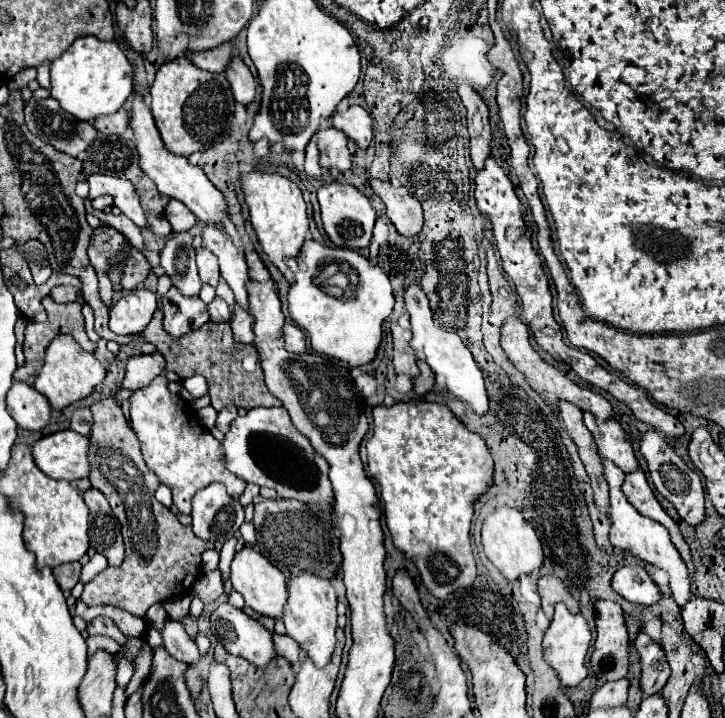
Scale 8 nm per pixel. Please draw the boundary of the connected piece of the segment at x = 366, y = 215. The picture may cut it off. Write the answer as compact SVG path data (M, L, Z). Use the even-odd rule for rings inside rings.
M331 182L319 188L317 192L319 204L321 204L321 218L323 218L323 228L327 232L327 236L331 238L331 242L335 246L341 248L367 248L371 242L371 230L375 224L375 210L369 202L369 198L359 192L355 186L351 184L341 184L341 182Z

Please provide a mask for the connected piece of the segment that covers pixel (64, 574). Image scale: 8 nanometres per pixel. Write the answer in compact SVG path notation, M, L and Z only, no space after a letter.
M69 562L69 564L61 564L57 568L53 568L53 576L59 584L61 590L71 590L81 576L81 564L79 562Z

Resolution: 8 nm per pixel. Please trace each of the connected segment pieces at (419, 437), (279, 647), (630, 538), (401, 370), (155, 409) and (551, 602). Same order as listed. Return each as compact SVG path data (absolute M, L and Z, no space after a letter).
M397 402L395 406L373 408L373 438L367 440L367 464L369 474L381 486L383 510L393 544L417 566L423 584L435 598L447 598L455 590L467 588L477 578L477 566L471 550L471 516L473 502L493 484L493 458L485 442L471 430L467 430L447 406L437 402L415 402L417 416L409 414L409 402Z
M273 633L273 641L277 654L287 659L292 666L299 661L300 647L295 640L288 635Z
M601 458L603 460L603 470L605 470L605 480L609 484L609 492L611 492L611 506L609 506L609 518L611 518L611 544L617 546L617 548L623 548L635 556L639 556L641 560L657 566L657 568L663 568L669 576L671 576L671 592L677 600L679 606L683 606L689 598L691 598L691 588L689 588L689 572L687 572L687 566L685 562L681 560L677 548L673 546L673 542L669 540L669 534L667 534L667 528L661 526L659 522L655 520L649 520L645 516L641 516L631 504L629 500L625 500L625 494L621 492L621 484L623 484L623 478L625 474L621 472L621 468L617 468L615 464L609 464L609 460Z
M391 324L393 334L393 368L395 374L407 374L415 378L419 374L415 350L411 348L411 330L401 328L399 324Z
M165 374L157 376L153 384L135 390L129 398L131 428L135 430L141 442L141 452L147 466L157 474L161 484L171 488L173 504L183 514L191 512L193 494L213 482L221 482L227 488L227 494L231 494L231 498L237 500L243 494L247 482L233 476L225 468L225 464L221 462L221 442L215 440L207 428L203 430L199 422L191 422L191 406L183 402L179 396L173 396L167 384L169 380L165 378Z
M541 576L539 578L539 594L541 594L543 610L545 610L547 618L553 616L553 608L557 602L563 602L569 608L569 612L573 612L573 614L579 612L579 602L573 598L569 588L557 576Z

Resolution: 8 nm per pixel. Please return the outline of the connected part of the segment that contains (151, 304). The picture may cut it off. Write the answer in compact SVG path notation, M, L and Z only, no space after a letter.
M135 288L109 308L109 328L115 334L139 334L149 324L155 308L155 292L147 288Z

